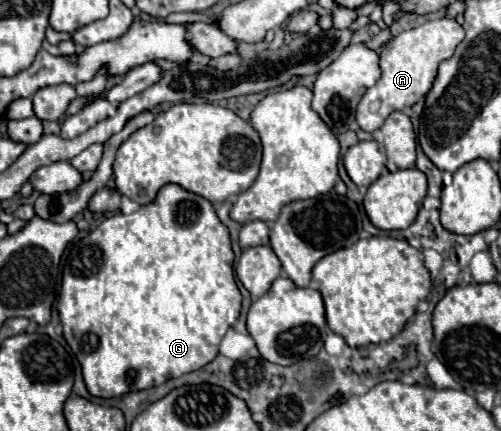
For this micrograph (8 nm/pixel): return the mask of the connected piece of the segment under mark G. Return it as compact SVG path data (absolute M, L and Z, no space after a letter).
M166 184L158 192L158 196L152 204L140 208L141 206L123 196L120 210L122 214L106 218L96 230L92 230L86 238L76 242L66 256L66 264L64 264L64 272L62 272L62 290L60 290L56 308L58 308L62 328L64 328L64 340L68 342L68 346L72 348L74 356L78 358L78 362L82 366L82 376L84 376L88 392L98 398L114 398L114 396L122 396L128 392L146 390L152 386L160 386L170 378L178 378L178 376L190 374L194 370L200 370L202 366L210 364L218 356L218 346L220 346L222 336L240 316L242 294L234 282L234 270L232 270L234 252L230 246L230 236L228 236L228 228L218 220L212 204L206 198L192 194L176 184Z

